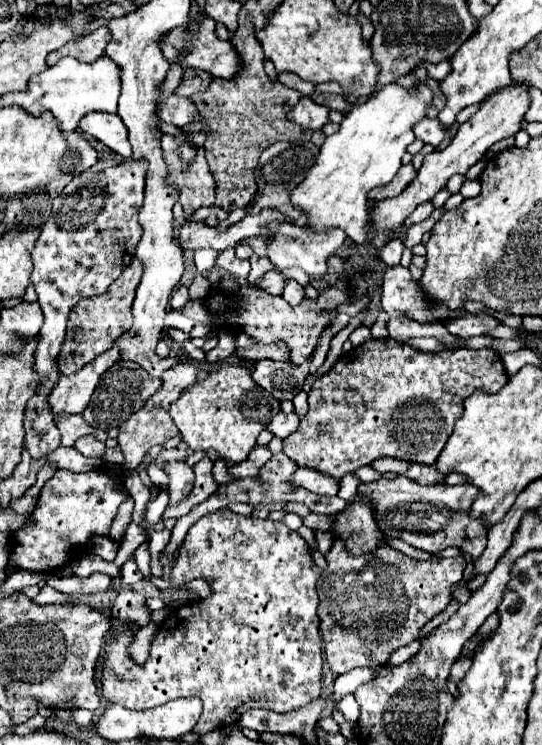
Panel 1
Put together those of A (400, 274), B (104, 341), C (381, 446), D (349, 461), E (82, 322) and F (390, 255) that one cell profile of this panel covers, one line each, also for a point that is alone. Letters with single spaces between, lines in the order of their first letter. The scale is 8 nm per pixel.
A
B E
C D
F

